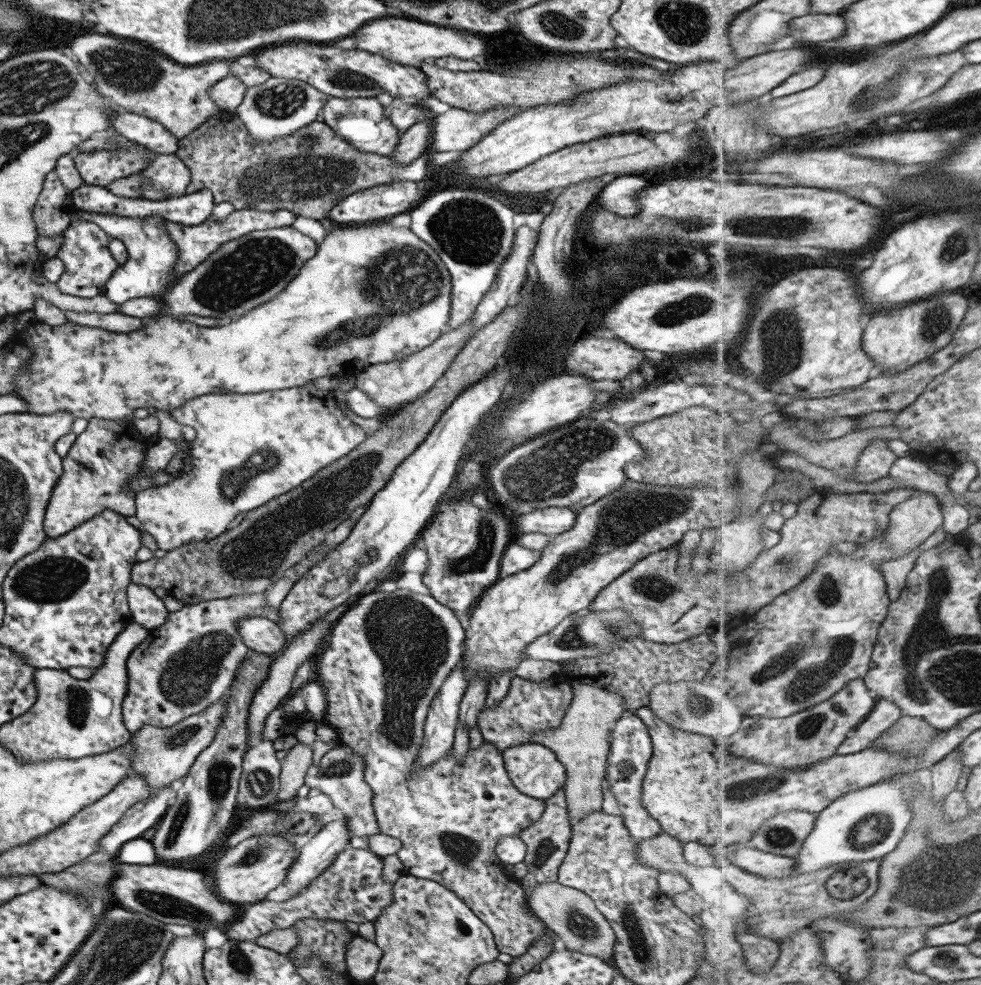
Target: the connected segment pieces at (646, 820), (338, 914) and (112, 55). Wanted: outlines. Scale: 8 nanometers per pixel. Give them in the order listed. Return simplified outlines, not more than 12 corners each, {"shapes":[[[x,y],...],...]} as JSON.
{"shapes":[[[636,714],[610,736],[605,778],[636,840],[663,832],[643,807],[642,783],[653,753]],[[348,846],[300,894],[239,907],[227,941],[316,917],[374,922],[393,901],[383,861]],[[78,36],[102,96],[178,139],[220,111],[223,60],[181,65],[144,43]]]}

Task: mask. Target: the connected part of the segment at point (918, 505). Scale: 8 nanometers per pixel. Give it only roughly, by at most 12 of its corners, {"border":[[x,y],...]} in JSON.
{"border":[[933,492],[893,510],[887,542],[900,558],[944,527]]}

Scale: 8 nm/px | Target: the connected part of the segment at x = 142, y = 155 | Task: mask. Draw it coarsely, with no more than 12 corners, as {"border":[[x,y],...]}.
{"border":[[142,145],[67,155],[85,184],[142,173],[157,152]]}

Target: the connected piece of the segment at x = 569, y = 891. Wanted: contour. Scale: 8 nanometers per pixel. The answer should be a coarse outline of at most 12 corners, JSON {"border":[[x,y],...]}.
{"border":[[530,887],[529,907],[562,947],[612,962],[616,936],[590,896]]}

